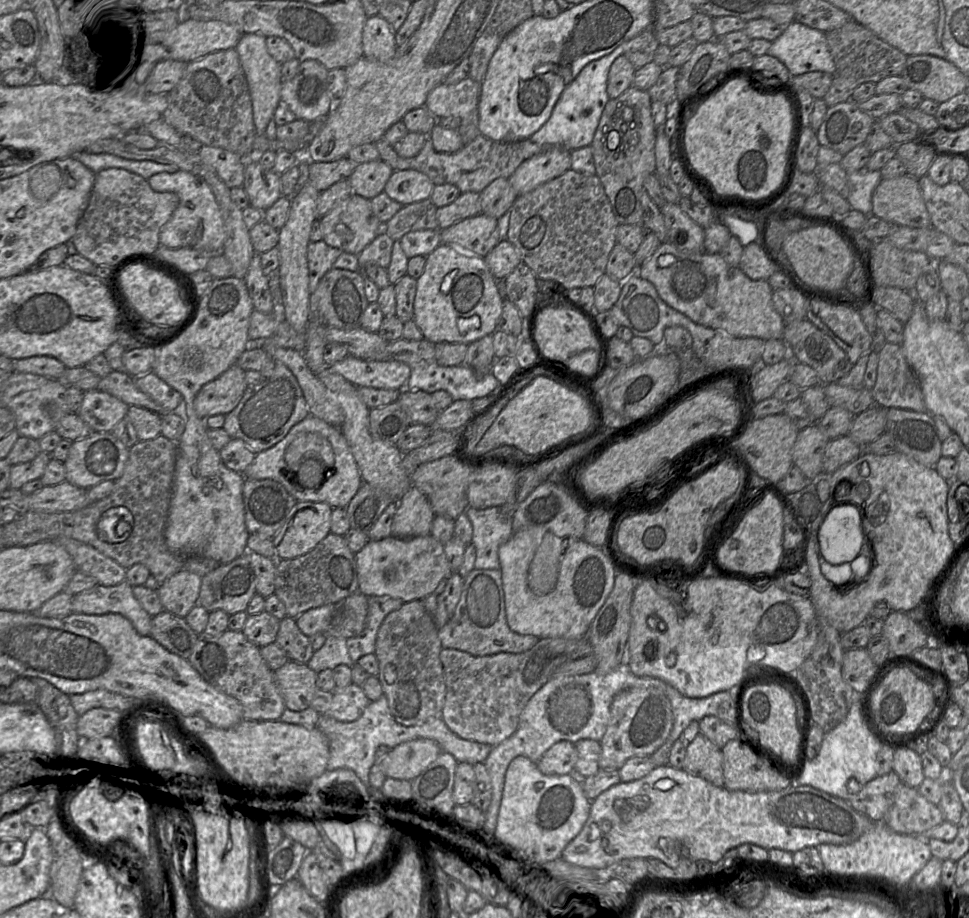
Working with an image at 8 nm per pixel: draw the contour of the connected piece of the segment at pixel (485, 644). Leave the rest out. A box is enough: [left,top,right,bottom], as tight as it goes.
[439,569,539,656]

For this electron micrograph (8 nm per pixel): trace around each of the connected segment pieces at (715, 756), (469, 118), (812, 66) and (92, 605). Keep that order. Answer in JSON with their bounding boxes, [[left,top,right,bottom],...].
[[682,733,724,787],[424,77,480,124],[768,21,836,76],[71,580,152,636]]

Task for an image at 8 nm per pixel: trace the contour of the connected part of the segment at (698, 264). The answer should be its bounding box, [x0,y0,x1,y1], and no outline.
[636,242,785,339]

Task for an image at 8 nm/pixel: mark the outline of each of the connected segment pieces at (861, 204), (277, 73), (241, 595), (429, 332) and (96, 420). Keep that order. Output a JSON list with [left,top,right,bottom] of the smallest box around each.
[[847,167,881,217],[235,33,282,135],[199,552,255,615],[413,244,503,344],[78,389,129,432]]

